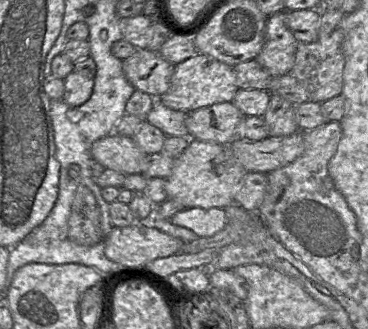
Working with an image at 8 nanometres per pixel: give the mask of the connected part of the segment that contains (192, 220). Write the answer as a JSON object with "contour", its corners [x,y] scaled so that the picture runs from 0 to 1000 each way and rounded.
{"contour":[[[505,632],[478,647],[462,675],[524,702],[543,723],[598,705],[620,669],[606,632]]]}

